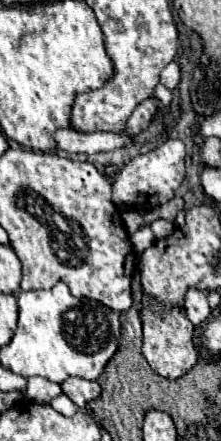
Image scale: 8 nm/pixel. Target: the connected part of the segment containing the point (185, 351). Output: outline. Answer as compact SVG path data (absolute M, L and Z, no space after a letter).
M142 299L144 311L142 311L142 329L144 329L144 345L142 345L142 353L146 357L146 361L150 363L150 367L166 377L166 379L178 379L182 377L196 361L198 361L198 349L194 345L194 327L192 323L186 319L184 311L166 311L164 307L158 307L158 303L146 299Z

